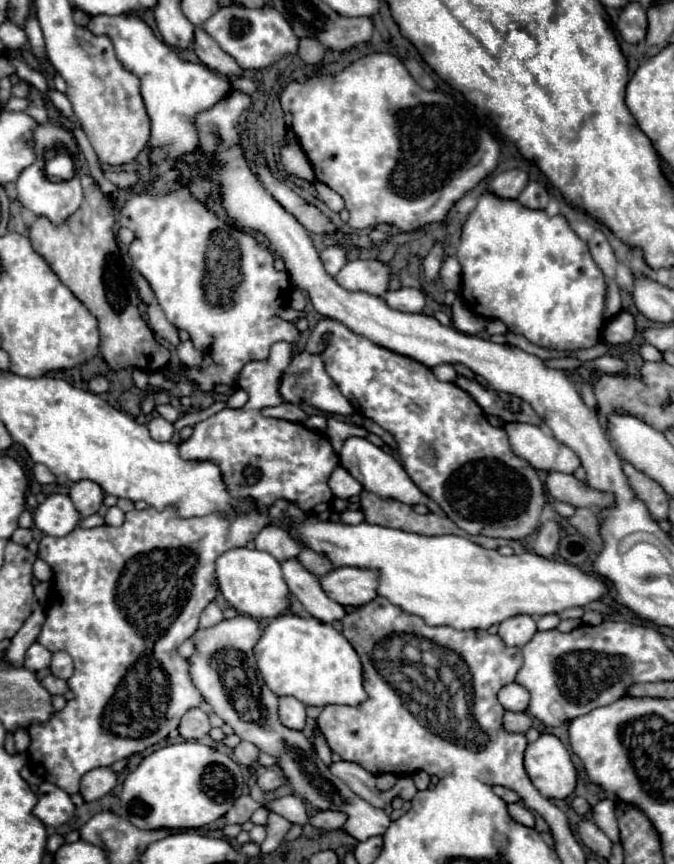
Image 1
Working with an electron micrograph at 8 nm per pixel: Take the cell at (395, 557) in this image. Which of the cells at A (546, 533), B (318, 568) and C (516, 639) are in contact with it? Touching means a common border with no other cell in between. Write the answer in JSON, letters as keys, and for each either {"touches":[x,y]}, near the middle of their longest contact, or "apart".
{"A":{"touches":[539,555]},"B":{"touches":[320,554]},"C":{"touches":[517,614]}}

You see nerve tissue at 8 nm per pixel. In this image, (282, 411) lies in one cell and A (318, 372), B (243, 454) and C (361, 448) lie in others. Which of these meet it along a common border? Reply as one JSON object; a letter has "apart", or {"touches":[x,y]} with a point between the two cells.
{"A":{"touches":[289,402]},"B":{"touches":[277,418]},"C":"apart"}

